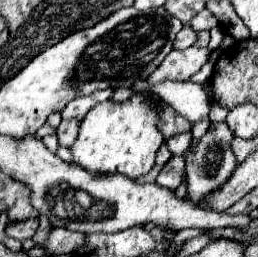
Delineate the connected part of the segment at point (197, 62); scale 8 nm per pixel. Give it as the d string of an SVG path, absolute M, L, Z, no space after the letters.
M199 46L171 50L163 64L151 76L147 76L147 84L159 84L165 80L189 80L195 72L203 68L203 64L207 64L209 54L209 48Z

